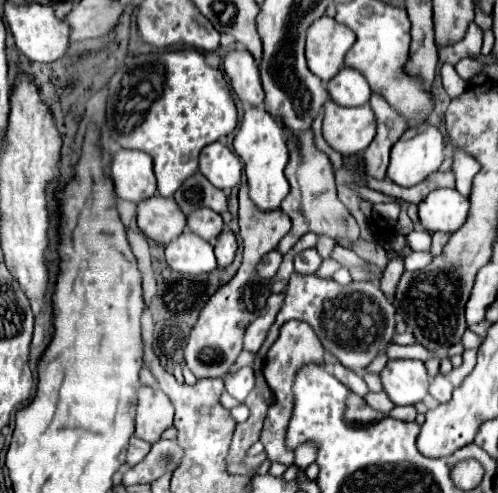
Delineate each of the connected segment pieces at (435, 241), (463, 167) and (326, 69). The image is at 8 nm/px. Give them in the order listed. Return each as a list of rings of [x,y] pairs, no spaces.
[[[434,232],[434,234],[432,234],[432,248],[430,248],[430,254],[432,254],[432,256],[438,256],[438,254],[442,252],[442,248],[444,248],[446,240],[448,240],[448,234],[444,234],[444,232]]]
[[[462,148],[452,150],[452,160],[454,160],[452,174],[456,178],[456,190],[464,196],[470,196],[472,180],[480,172],[480,164],[478,164],[478,160],[474,160],[474,156],[464,152]]]
[[[322,16],[308,28],[306,60],[312,74],[322,82],[332,80],[344,66],[344,56],[356,42],[356,34],[330,16]]]

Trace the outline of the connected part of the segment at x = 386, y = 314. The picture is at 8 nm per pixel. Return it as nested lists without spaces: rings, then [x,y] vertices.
[[[294,272],[286,286],[286,298],[282,308],[272,324],[262,348],[256,352],[252,362],[252,370],[260,372],[264,366],[264,356],[272,342],[278,338],[278,330],[288,320],[304,320],[310,322],[314,332],[318,334],[322,346],[332,352],[346,368],[354,372],[362,372],[390,342],[394,334],[394,306],[382,294],[380,286],[372,282],[350,282],[348,286],[340,286],[332,278],[320,278],[316,274],[300,274]]]

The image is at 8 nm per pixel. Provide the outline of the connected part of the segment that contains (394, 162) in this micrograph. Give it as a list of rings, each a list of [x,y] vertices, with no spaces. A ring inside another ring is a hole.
[[[424,122],[416,128],[410,128],[402,134],[402,138],[392,146],[392,152],[390,152],[390,166],[388,166],[388,178],[392,182],[396,182],[398,186],[414,186],[414,184],[420,184],[422,180],[426,180],[432,172],[436,172],[440,168],[440,164],[444,162],[444,150],[446,150],[446,142],[444,142],[444,136],[442,132]]]

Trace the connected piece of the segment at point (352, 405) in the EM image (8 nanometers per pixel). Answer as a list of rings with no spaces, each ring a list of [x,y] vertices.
[[[352,394],[348,396],[348,420],[352,420],[354,424],[366,424],[366,422],[378,422],[382,420],[386,414],[382,414],[380,410],[374,410],[366,404],[366,400],[362,400],[362,396]]]

